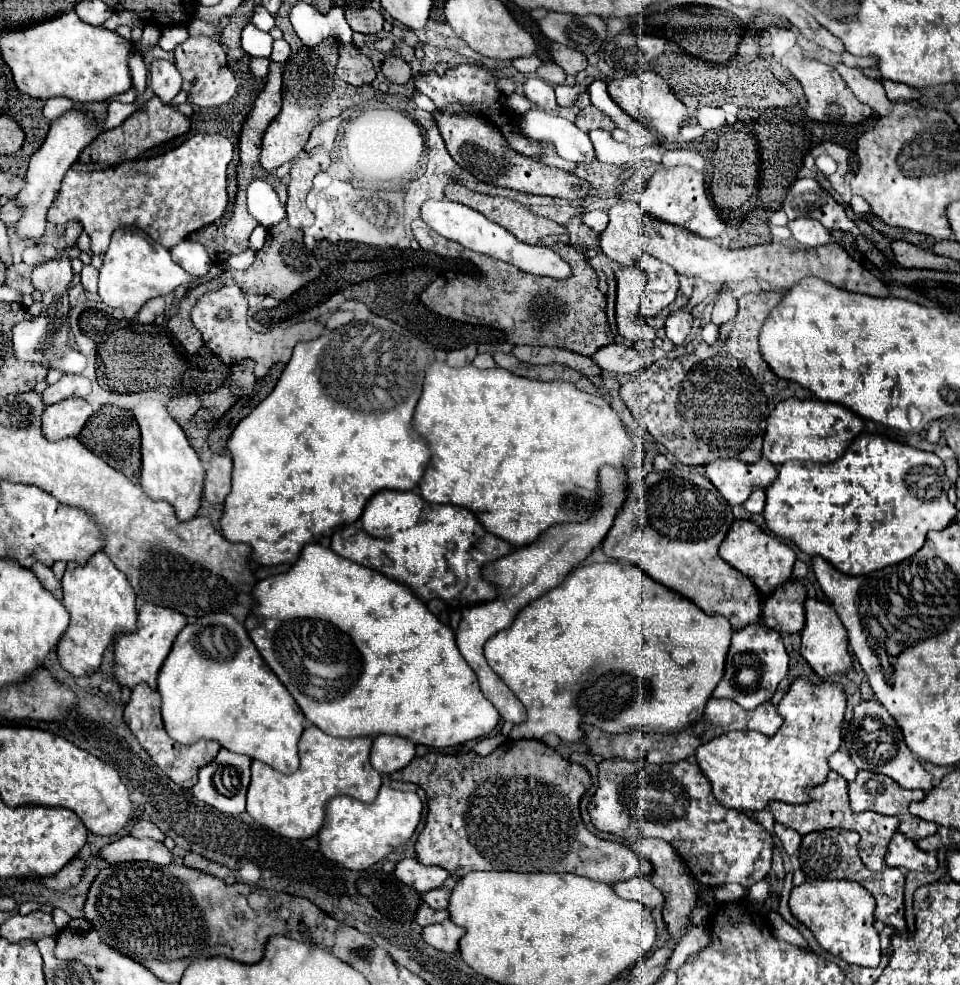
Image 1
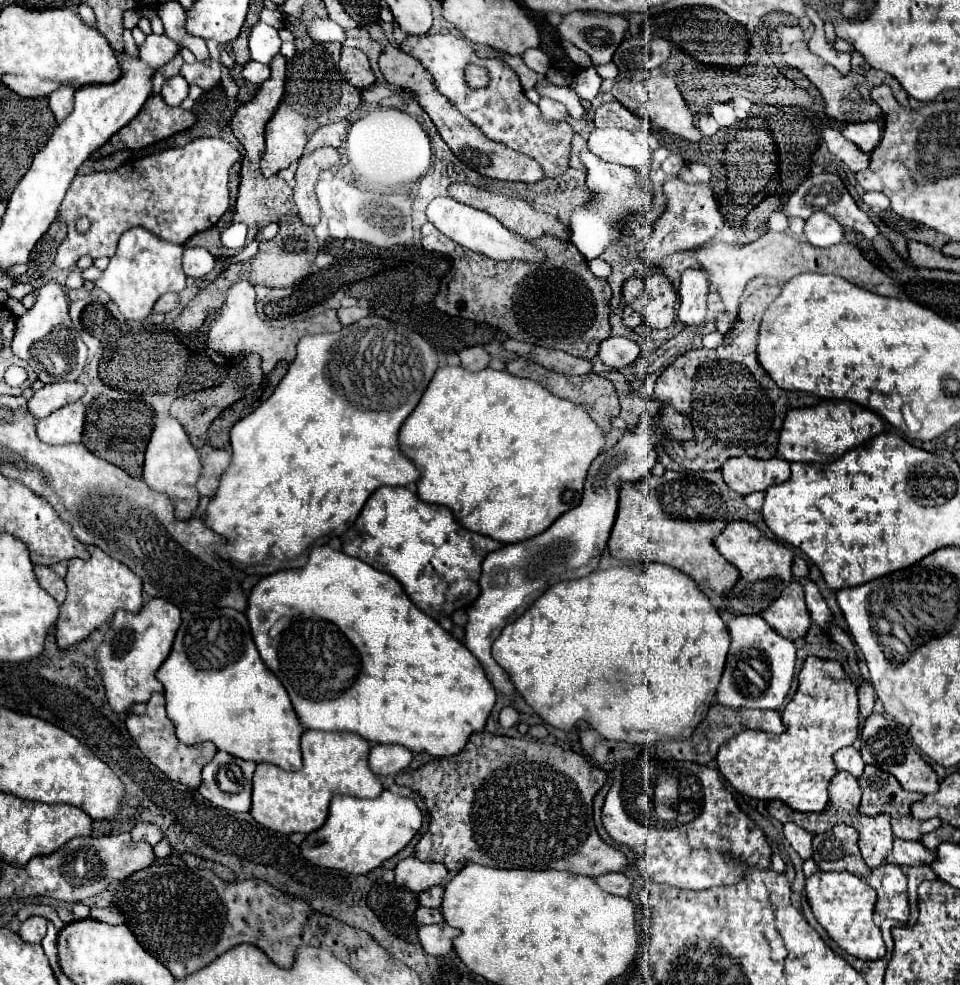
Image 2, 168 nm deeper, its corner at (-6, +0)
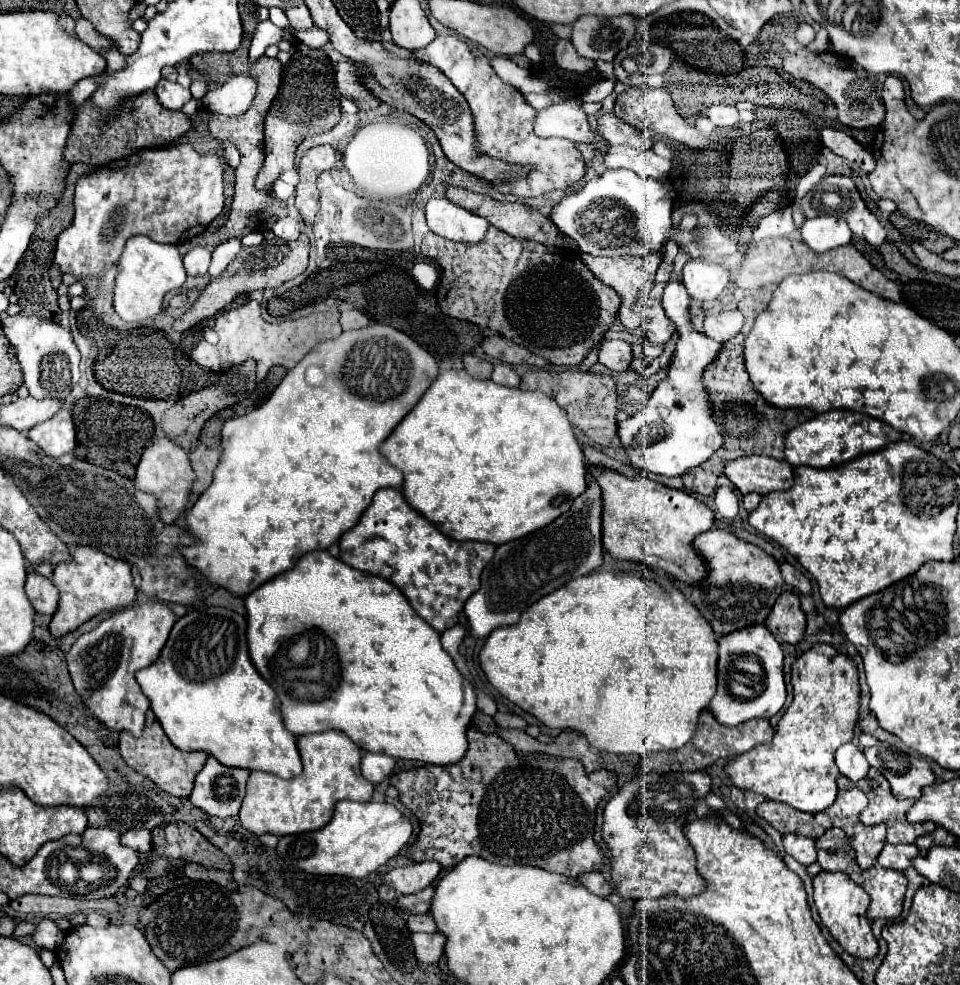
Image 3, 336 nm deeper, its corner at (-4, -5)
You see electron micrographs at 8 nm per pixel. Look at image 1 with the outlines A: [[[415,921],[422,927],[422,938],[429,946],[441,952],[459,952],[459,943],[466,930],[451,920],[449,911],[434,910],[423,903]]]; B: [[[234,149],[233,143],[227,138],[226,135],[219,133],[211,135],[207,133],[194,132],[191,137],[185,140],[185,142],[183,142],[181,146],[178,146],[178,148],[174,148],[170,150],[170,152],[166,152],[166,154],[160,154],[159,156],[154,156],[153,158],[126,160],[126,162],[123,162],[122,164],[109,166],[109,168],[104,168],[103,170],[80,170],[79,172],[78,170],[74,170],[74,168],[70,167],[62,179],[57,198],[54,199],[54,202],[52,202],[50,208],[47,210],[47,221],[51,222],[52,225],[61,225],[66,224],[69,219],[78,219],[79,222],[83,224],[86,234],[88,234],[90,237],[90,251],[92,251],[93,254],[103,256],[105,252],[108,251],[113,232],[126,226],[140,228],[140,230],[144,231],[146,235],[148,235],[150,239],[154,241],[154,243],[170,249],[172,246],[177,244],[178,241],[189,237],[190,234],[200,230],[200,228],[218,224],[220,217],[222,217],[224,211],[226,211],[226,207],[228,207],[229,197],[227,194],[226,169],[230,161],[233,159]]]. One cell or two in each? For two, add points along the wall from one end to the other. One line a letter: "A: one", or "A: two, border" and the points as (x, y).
A: two, border (449, 918), (435, 923), (422, 927)
B: one

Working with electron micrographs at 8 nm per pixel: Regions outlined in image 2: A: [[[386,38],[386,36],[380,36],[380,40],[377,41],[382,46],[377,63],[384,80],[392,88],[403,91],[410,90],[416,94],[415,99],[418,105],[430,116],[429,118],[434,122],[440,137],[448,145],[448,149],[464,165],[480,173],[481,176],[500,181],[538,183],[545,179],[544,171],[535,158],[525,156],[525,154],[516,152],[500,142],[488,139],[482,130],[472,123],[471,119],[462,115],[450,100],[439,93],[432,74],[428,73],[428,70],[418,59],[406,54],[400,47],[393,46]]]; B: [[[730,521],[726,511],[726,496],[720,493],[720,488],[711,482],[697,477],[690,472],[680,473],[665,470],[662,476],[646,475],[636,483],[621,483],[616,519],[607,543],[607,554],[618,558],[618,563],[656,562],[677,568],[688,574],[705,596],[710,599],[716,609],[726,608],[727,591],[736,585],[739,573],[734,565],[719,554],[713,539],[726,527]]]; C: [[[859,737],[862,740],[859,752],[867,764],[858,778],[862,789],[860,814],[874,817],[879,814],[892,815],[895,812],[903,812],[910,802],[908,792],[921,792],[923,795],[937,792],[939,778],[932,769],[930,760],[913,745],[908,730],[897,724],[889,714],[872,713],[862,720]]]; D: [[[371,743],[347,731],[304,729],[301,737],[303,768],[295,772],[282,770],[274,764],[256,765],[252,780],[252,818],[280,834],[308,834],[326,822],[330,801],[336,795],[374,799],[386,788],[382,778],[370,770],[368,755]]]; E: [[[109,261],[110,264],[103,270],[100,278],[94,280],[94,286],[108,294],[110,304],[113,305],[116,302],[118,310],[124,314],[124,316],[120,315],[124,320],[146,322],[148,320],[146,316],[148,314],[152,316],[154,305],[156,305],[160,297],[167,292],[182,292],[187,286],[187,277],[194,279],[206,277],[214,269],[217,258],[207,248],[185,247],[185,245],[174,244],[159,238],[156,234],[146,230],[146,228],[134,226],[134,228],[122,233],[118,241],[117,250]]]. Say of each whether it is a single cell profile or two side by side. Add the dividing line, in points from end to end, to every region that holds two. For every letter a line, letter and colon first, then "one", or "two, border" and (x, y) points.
A: one
B: one
C: two, border (867, 765), (875, 765), (889, 772), (908, 791)
D: one
E: two, border (185, 247), (182, 252), (182, 269), (187, 276)

